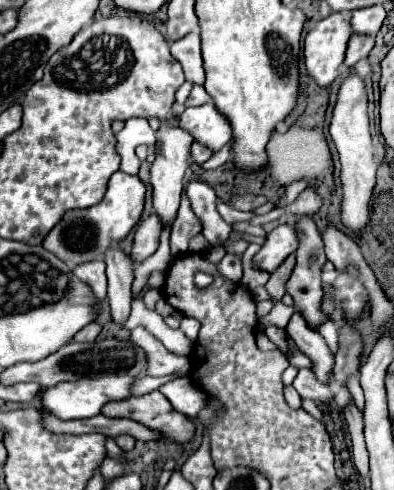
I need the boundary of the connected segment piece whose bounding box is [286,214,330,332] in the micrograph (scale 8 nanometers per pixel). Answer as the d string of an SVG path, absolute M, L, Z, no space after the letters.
M298 214L290 222L294 222L294 226L296 226L296 232L300 236L300 246L296 250L298 264L296 264L292 276L286 282L286 292L294 298L296 310L302 314L302 318L306 320L306 324L310 326L310 330L318 332L320 324L324 324L324 322L330 320L328 314L322 310L322 300L324 300L324 292L322 292L322 266L326 262L322 236L320 236L320 230L316 228L316 224L312 222L312 218L306 216L306 214Z

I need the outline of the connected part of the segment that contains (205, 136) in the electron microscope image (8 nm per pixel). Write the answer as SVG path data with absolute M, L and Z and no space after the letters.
M212 102L186 108L180 116L180 124L194 136L196 142L210 146L214 152L232 138L232 126L228 118L222 116Z

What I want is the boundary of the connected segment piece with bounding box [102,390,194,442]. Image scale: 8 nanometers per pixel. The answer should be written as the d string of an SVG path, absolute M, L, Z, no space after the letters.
M158 390L144 396L130 396L108 402L102 408L102 414L110 418L134 418L178 442L186 442L194 434L192 420L176 412L166 396L162 396Z

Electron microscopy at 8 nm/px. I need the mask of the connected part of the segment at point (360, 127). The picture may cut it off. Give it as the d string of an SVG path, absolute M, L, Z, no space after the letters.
M348 74L338 90L338 100L334 106L330 136L340 154L340 184L342 184L342 224L354 234L362 234L370 220L370 202L376 186L376 160L372 150L372 136L368 130L368 102L366 102L366 86L358 74Z

